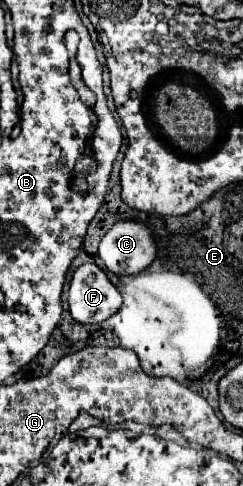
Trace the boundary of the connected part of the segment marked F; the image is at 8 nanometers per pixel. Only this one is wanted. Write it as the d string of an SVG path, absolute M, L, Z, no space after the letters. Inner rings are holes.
M83 263L71 279L69 309L79 323L101 323L121 307L121 293L95 263Z

